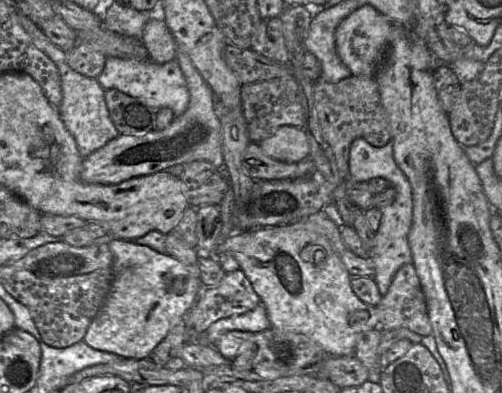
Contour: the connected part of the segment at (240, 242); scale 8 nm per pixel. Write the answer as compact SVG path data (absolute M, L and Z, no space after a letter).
M294 224L263 227L226 238L216 253L233 256L266 308L271 327L300 333L333 357L355 354L360 333L378 323L376 306L362 302L351 288L351 275L329 241Z

